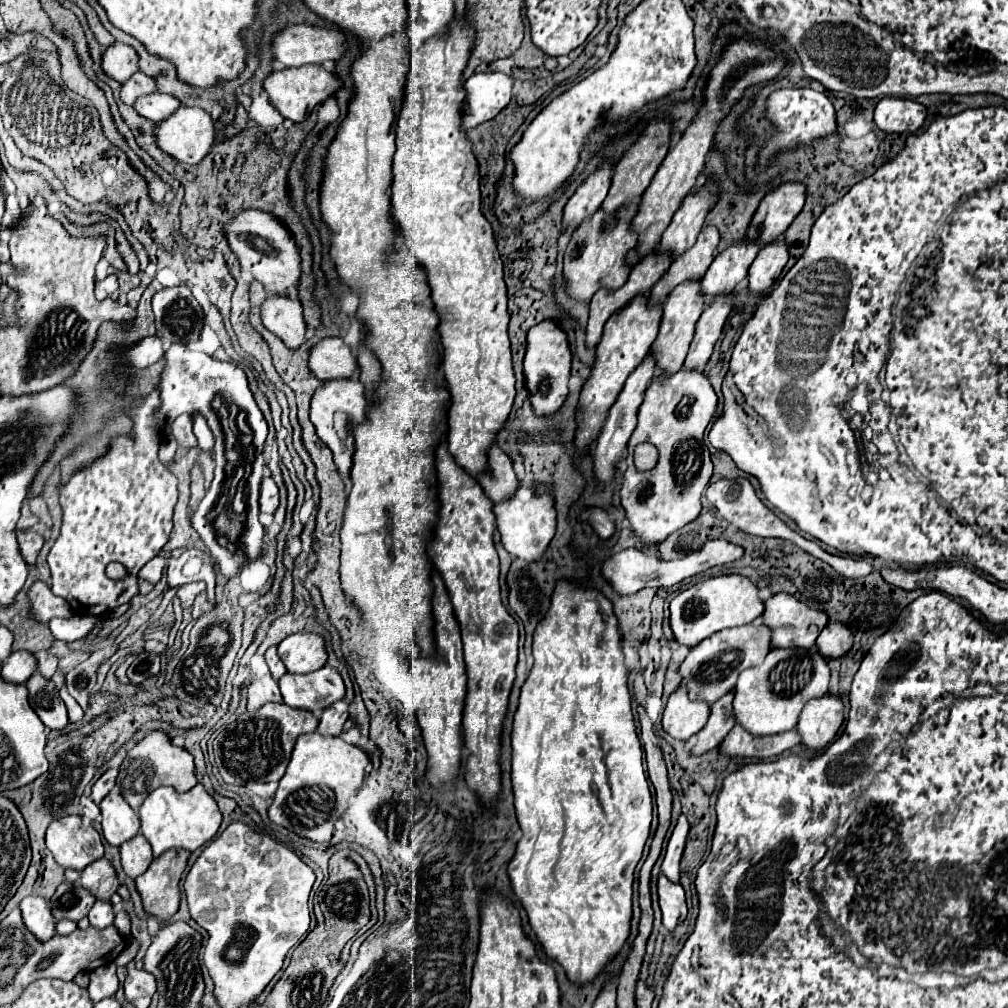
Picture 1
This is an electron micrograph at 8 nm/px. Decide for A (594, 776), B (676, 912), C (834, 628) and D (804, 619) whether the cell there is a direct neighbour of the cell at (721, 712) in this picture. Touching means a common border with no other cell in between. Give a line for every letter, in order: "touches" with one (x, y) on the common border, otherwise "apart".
A: apart
B: apart
C: apart
D: apart

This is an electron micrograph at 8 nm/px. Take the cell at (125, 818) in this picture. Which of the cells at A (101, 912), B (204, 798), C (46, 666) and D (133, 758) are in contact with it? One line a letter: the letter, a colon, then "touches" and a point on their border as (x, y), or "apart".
A: apart
B: touches (139, 820)
C: apart
D: touches (125, 799)

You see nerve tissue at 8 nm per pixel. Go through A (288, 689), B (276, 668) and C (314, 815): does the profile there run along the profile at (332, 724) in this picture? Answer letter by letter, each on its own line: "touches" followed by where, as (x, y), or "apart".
A: touches (329, 706)
B: apart
C: touches (326, 736)

